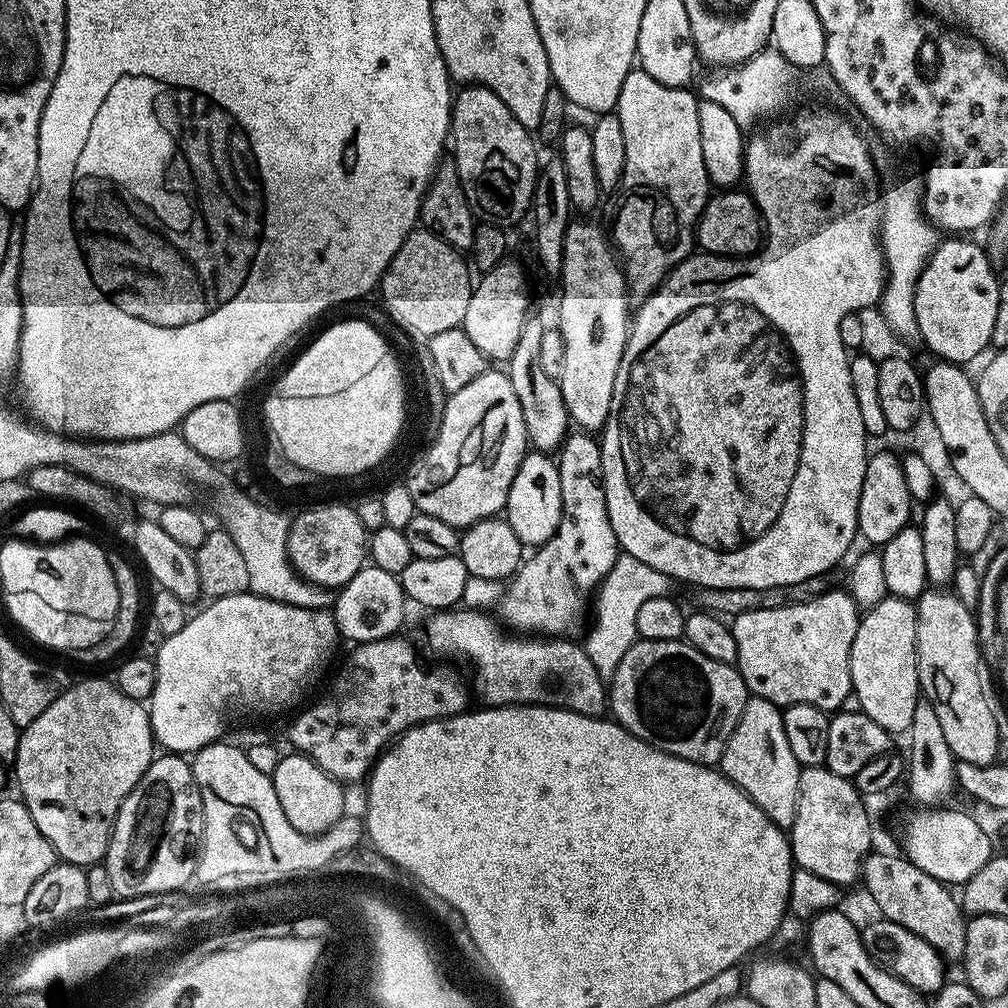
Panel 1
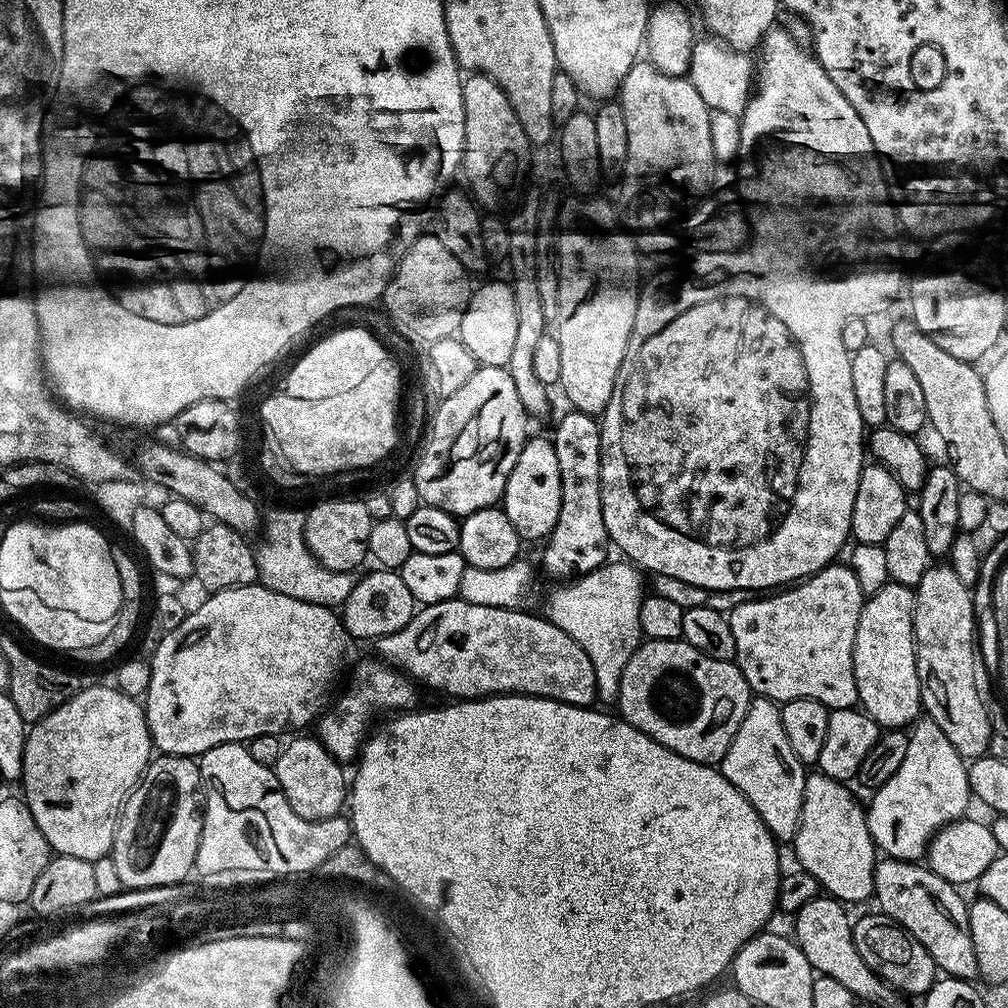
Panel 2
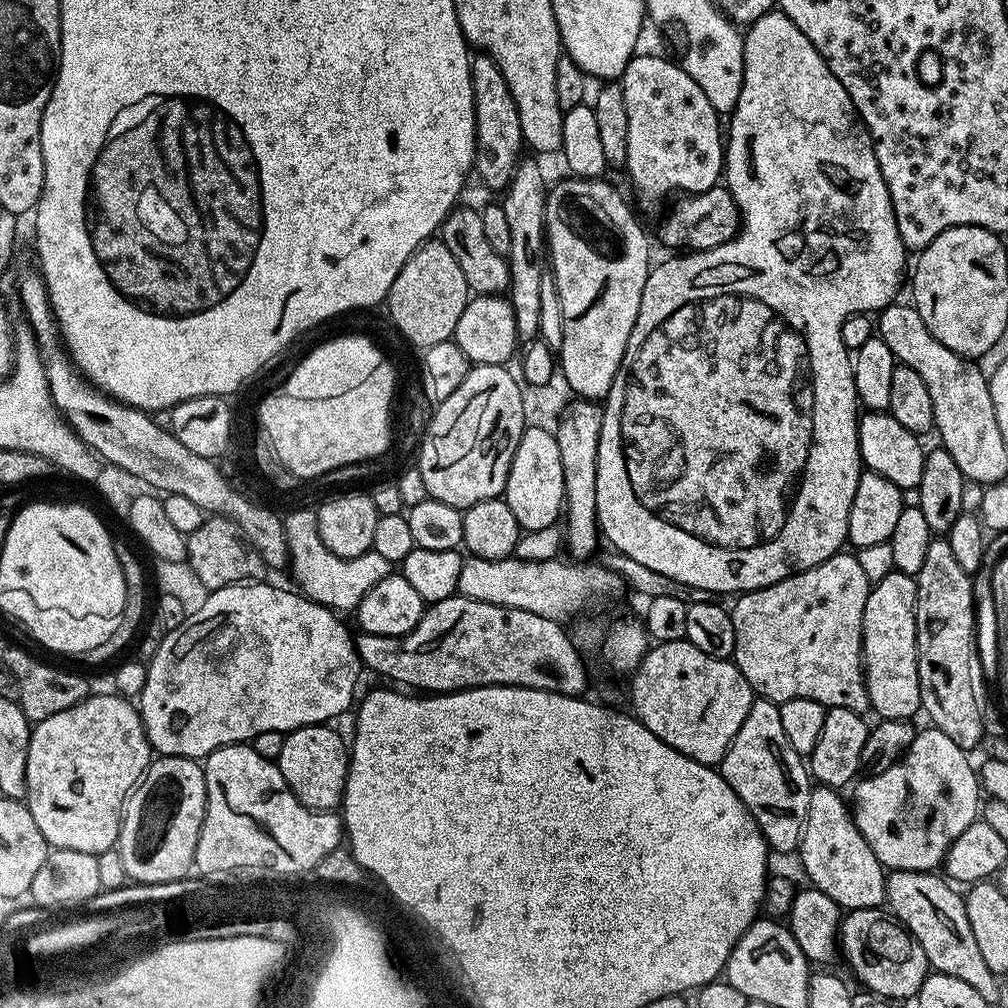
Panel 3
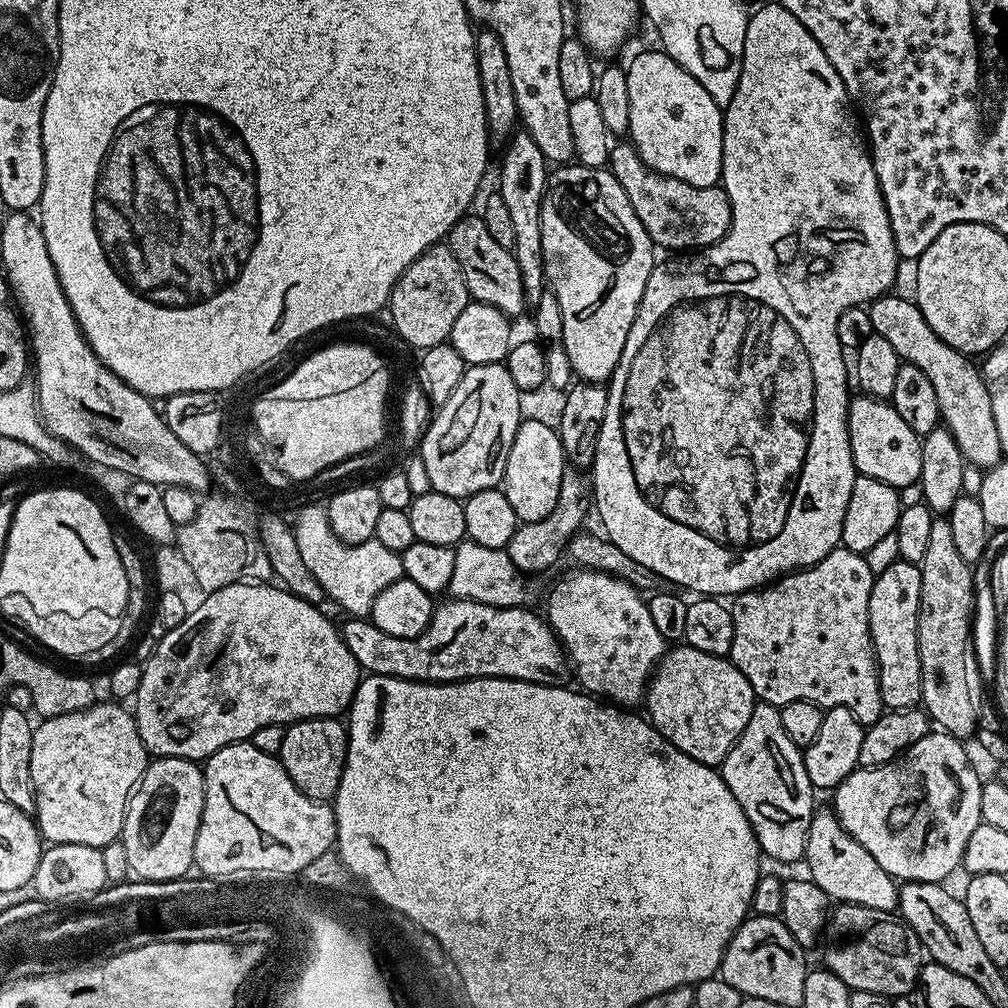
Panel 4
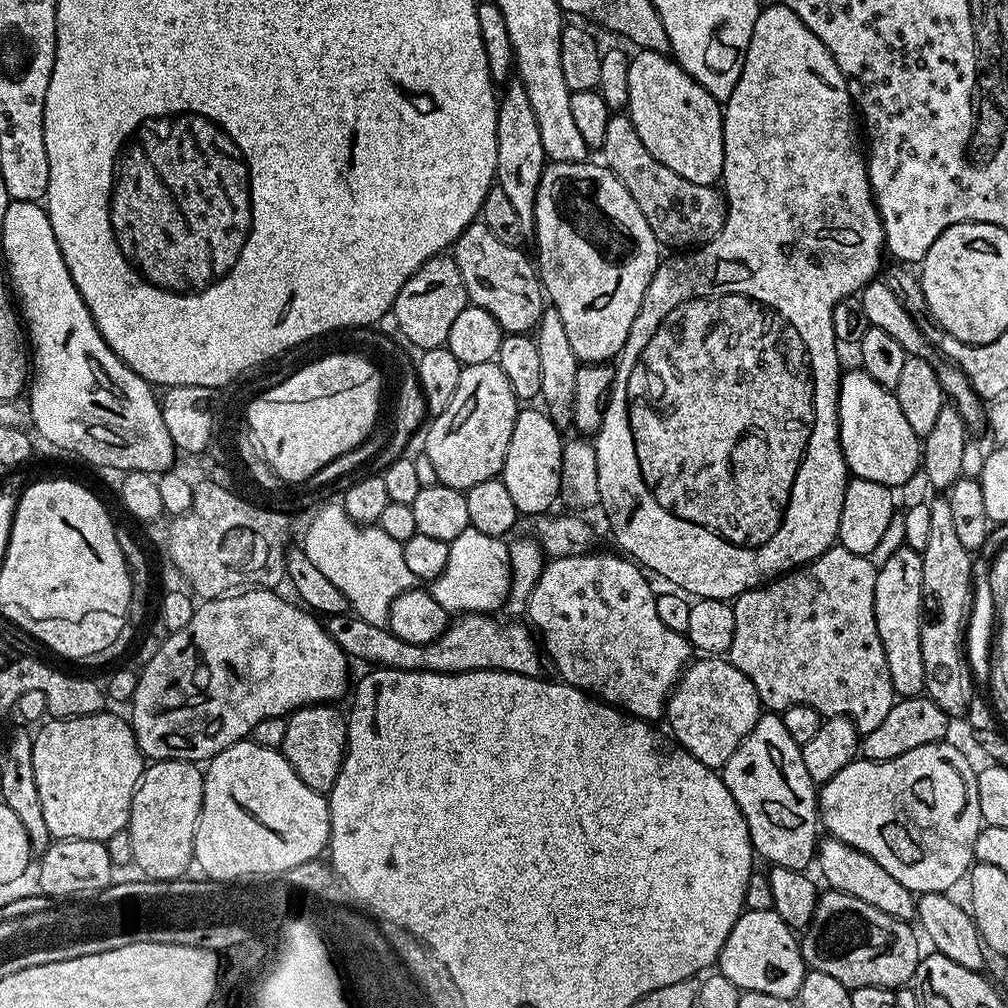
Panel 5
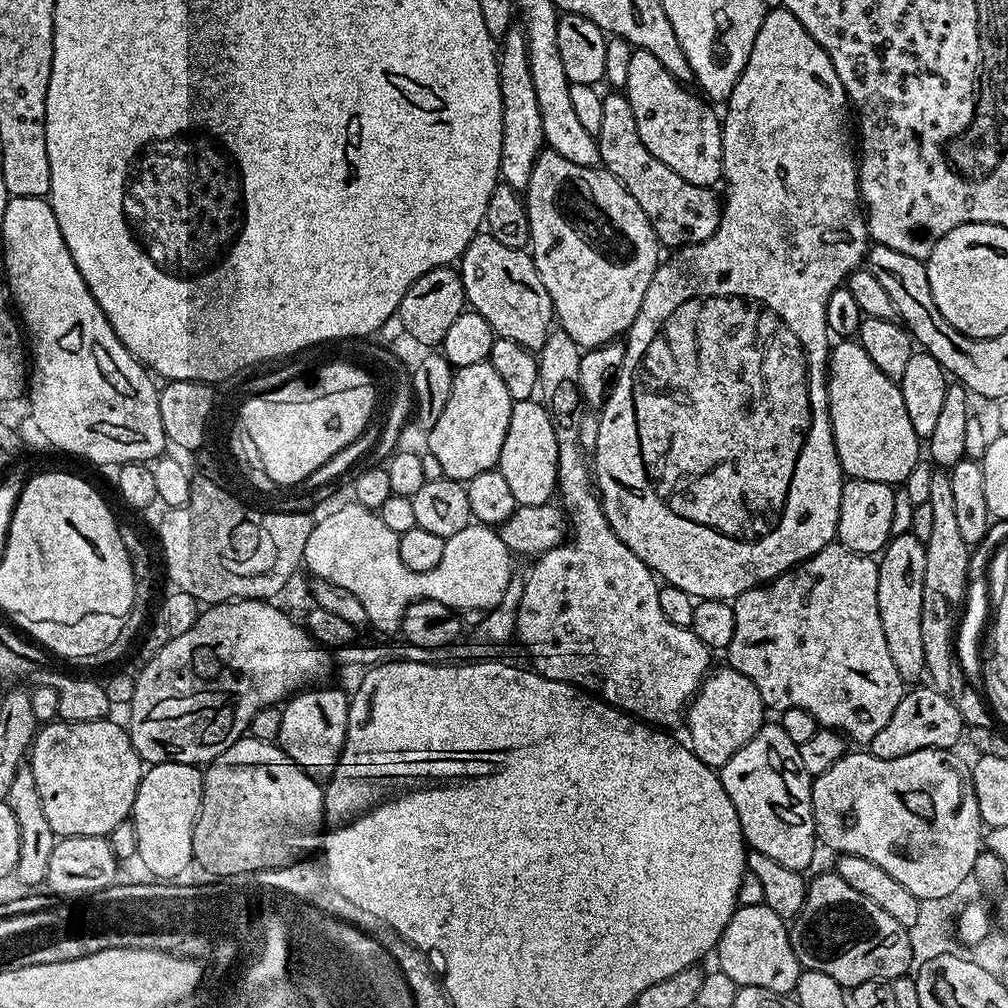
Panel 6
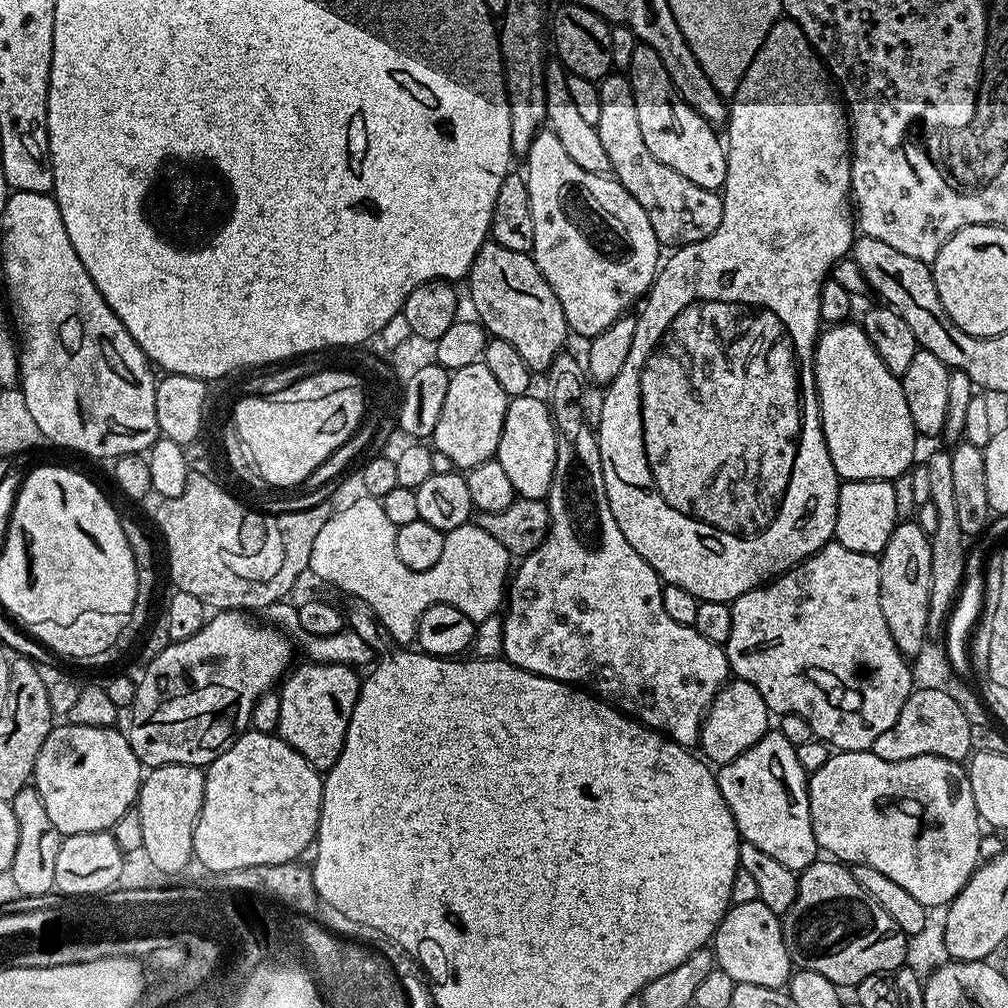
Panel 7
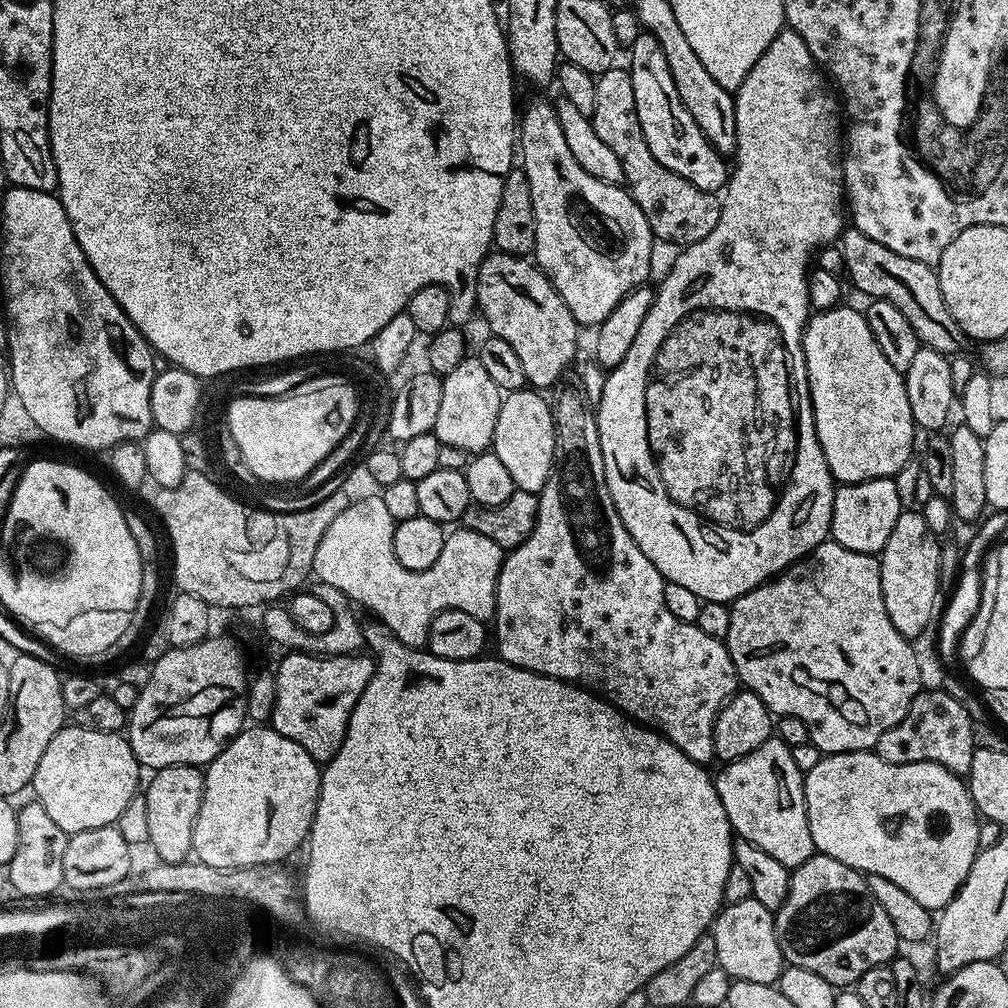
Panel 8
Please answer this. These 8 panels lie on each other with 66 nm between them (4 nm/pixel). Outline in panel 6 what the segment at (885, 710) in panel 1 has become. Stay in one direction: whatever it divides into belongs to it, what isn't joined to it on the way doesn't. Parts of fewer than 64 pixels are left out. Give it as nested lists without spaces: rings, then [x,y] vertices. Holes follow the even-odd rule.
[[[912,531],[898,534],[889,540],[884,551],[879,553],[878,563],[878,610],[882,618],[882,634],[886,634],[886,647],[890,650],[890,658],[894,658],[894,666],[905,682],[916,682],[925,675],[926,650],[922,650],[922,586],[926,582],[926,550],[924,541],[919,540]]]

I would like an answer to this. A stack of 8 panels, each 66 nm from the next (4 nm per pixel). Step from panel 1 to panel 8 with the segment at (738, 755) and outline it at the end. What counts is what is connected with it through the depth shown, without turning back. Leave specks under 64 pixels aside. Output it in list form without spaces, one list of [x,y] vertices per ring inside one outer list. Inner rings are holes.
[[[779,738],[767,740],[758,750],[727,761],[721,768],[720,773],[715,773],[714,783],[733,833],[741,840],[754,842],[754,846],[766,850],[770,858],[778,858],[790,870],[809,860],[814,849],[804,801],[804,776],[794,766],[787,742]]]

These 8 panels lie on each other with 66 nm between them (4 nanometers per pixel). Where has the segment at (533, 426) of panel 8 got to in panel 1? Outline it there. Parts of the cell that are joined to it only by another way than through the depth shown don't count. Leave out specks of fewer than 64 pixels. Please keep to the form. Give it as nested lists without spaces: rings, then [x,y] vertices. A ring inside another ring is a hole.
[[[529,451],[518,466],[518,474],[514,474],[514,482],[510,486],[506,509],[510,530],[518,534],[521,545],[539,546],[552,537],[554,530],[558,530],[561,518],[562,482],[558,482],[556,460],[549,453]]]

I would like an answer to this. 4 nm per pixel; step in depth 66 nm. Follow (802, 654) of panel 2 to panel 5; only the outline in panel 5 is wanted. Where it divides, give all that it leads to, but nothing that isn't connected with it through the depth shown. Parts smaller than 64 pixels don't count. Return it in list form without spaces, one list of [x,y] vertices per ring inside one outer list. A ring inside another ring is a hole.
[[[833,546],[817,560],[736,597],[732,604],[734,642],[726,656],[754,682],[754,690],[758,690],[765,709],[783,710],[795,704],[808,704],[824,718],[848,717],[861,734],[874,730],[890,714],[898,697],[890,682],[882,638],[878,638],[878,626],[874,622],[876,569],[877,565],[869,557]]]

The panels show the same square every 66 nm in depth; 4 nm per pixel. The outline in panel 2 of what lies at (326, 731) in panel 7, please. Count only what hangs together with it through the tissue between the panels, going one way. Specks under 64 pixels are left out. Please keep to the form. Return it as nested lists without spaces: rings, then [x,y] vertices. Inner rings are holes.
[[[300,734],[297,740],[287,741],[284,744],[284,749],[282,750],[282,754],[278,758],[278,762],[274,765],[274,771],[276,777],[278,778],[278,782],[280,783],[280,789],[282,790],[282,794],[286,794],[286,802],[290,802],[290,810],[294,810],[294,814],[298,814],[298,818],[306,818],[307,820],[328,820],[331,816],[338,816],[341,815],[342,809],[340,807],[345,807],[346,801],[349,799],[350,796],[350,788],[349,785],[346,783],[346,776],[344,780],[344,772],[342,769],[341,761],[336,760],[335,758],[328,753],[326,750],[326,746],[321,742],[319,738],[315,735],[309,734],[309,736],[302,736],[306,734]]]

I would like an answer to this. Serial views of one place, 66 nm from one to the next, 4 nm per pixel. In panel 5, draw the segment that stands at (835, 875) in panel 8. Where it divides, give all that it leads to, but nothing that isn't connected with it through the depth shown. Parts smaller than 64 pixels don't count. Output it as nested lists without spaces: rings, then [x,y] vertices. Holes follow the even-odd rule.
[[[824,890],[817,895],[814,914],[799,937],[800,953],[811,971],[830,974],[849,990],[862,986],[882,986],[899,990],[915,981],[916,967],[920,965],[922,949],[916,941],[916,932],[912,927],[909,921],[882,914],[878,906],[870,906],[870,902],[862,902],[862,898],[854,898],[854,894]]]

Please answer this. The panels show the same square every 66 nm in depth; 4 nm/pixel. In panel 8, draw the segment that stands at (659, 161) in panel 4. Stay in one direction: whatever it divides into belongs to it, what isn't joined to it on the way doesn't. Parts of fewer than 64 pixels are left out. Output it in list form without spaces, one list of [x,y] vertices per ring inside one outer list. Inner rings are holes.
[[[641,31],[640,37],[634,41],[634,46],[630,50],[632,56],[626,61],[627,67],[632,73],[634,82],[634,102],[636,103],[636,113],[640,129],[644,135],[646,146],[650,146],[650,154],[666,170],[678,174],[682,178],[689,180],[694,186],[698,186],[707,192],[719,193],[728,183],[730,175],[730,164],[723,155],[717,152],[712,143],[704,136],[704,131],[694,122],[694,118],[684,108],[682,98],[678,98],[678,86],[674,86],[674,78],[670,74],[670,62],[666,62],[666,54],[657,36],[652,36],[649,32]]]

